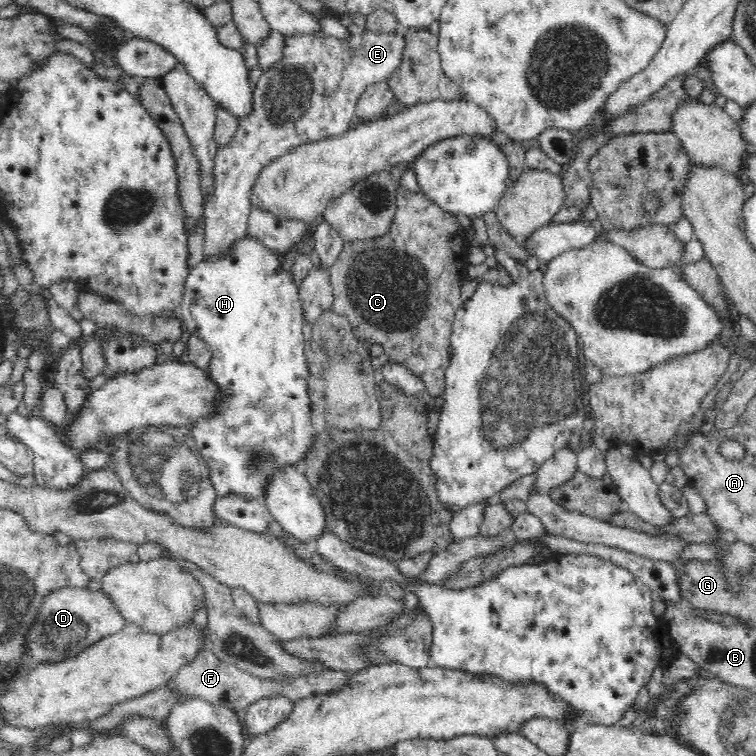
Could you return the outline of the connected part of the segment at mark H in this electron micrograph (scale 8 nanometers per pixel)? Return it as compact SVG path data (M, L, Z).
M248 231L241 235L240 238L233 239L223 249L205 255L200 262L196 262L192 266L186 279L186 294L183 298L183 304L179 306L178 310L184 331L188 339L200 337L207 344L207 348L212 355L208 373L227 393L227 400L220 404L222 409L215 416L203 418L190 426L191 434L195 440L193 449L204 458L209 468L210 480L218 495L241 494L245 498L263 498L264 489L261 487L264 486L264 478L268 478L272 468L284 466L284 462L301 465L301 460L304 459L305 452L308 451L310 444L312 444L313 436L316 434L310 414L312 404L308 396L308 387L306 387L308 364L304 355L305 341L304 332L302 332L302 326L304 326L305 322L298 288L294 284L292 271L290 271L289 259L290 257L277 253L270 246L266 246L259 238L255 238L255 235L249 234Z

